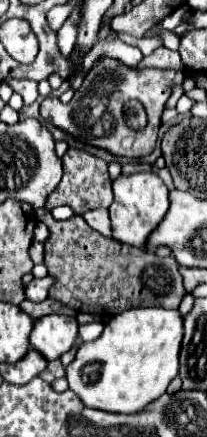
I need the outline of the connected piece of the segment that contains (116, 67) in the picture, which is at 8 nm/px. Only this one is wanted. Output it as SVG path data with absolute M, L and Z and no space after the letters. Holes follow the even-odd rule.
M104 59L92 67L92 71L86 75L78 93L72 97L68 105L62 105L60 99L44 99L40 113L46 121L70 133L72 137L80 139L86 145L102 147L118 157L140 159L152 153L158 139L160 117L170 97L172 85L182 83L182 81L184 81L182 71L159 68L136 70L114 59ZM130 99L138 99L148 113L148 125L142 131L134 131L132 127L126 125L124 103Z

